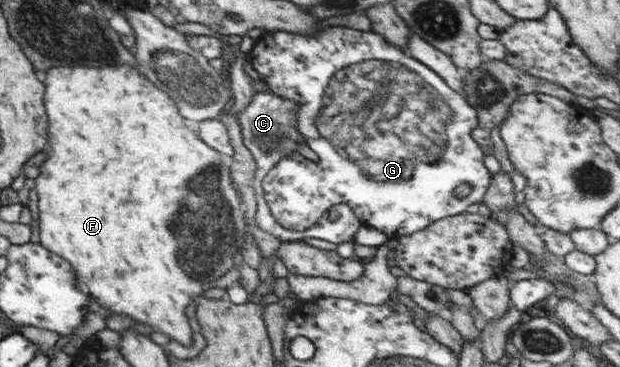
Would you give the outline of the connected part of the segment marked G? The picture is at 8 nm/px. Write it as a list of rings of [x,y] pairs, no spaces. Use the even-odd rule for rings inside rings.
[[[330,26],[330,29],[326,29],[324,33],[320,31],[318,37],[304,34],[296,35],[296,33],[282,31],[265,32],[256,39],[252,49],[247,53],[247,60],[259,73],[262,80],[268,84],[273,95],[299,104],[299,107],[296,108],[298,132],[306,137],[305,143],[320,158],[320,161],[314,162],[294,151],[266,173],[262,184],[264,197],[271,209],[271,215],[282,228],[292,231],[308,230],[318,224],[323,213],[332,205],[346,204],[353,209],[357,219],[363,226],[382,231],[388,237],[398,238],[400,235],[410,235],[410,233],[428,228],[432,223],[444,220],[446,217],[459,215],[466,211],[468,205],[472,205],[472,203],[480,204],[483,201],[484,194],[489,188],[494,175],[484,165],[485,152],[472,138],[472,130],[479,126],[476,109],[468,104],[463,95],[448,87],[442,77],[432,71],[430,67],[420,63],[402,48],[388,43],[382,35],[372,31],[368,32],[341,26]],[[462,183],[470,185],[472,190],[466,197],[460,198],[454,194],[454,189]]]

